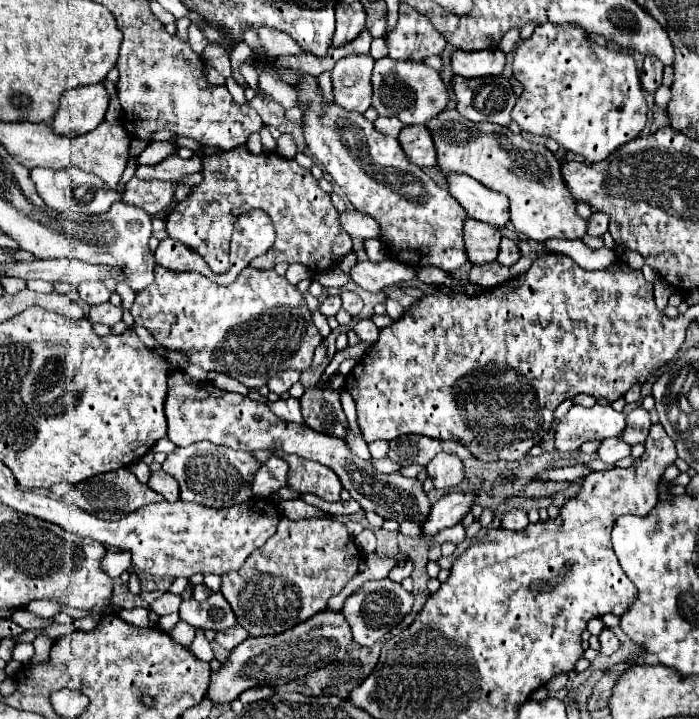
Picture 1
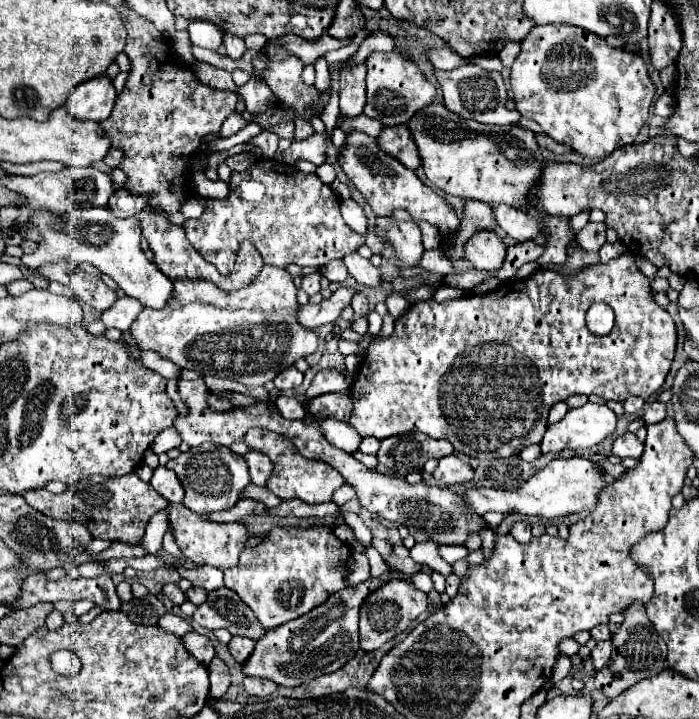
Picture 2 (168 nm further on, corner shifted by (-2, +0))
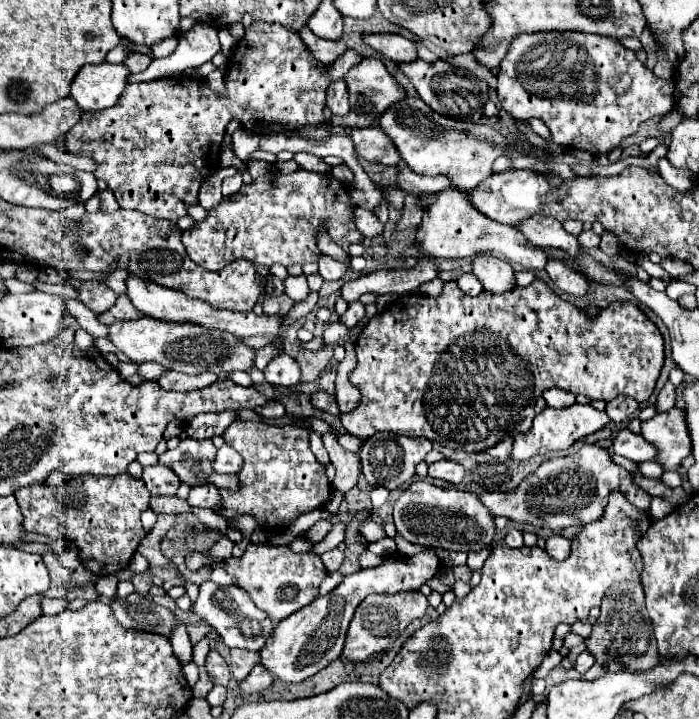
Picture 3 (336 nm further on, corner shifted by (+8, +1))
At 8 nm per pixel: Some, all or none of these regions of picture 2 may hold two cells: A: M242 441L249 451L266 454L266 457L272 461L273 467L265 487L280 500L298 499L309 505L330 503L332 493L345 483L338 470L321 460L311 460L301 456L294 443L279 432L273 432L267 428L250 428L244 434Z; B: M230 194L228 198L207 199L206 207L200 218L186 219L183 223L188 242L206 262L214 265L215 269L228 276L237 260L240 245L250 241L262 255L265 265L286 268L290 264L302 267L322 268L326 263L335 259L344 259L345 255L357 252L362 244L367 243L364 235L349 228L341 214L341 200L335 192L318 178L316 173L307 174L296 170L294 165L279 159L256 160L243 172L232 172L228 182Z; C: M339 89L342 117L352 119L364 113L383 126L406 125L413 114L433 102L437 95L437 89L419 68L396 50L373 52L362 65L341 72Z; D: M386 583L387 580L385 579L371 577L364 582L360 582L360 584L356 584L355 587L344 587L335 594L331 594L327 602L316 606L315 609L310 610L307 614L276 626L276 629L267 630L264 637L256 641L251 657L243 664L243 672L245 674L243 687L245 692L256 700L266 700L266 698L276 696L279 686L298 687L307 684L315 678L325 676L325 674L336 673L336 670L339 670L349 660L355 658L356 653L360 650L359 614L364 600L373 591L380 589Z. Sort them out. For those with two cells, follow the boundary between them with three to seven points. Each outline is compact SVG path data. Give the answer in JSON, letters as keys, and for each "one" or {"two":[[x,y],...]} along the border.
{"A":"one","B":"one","C":{"two":[[365,63],[365,102],[362,109],[363,112]]},"D":{"two":[[245,676],[251,675],[272,679],[279,685]]}}

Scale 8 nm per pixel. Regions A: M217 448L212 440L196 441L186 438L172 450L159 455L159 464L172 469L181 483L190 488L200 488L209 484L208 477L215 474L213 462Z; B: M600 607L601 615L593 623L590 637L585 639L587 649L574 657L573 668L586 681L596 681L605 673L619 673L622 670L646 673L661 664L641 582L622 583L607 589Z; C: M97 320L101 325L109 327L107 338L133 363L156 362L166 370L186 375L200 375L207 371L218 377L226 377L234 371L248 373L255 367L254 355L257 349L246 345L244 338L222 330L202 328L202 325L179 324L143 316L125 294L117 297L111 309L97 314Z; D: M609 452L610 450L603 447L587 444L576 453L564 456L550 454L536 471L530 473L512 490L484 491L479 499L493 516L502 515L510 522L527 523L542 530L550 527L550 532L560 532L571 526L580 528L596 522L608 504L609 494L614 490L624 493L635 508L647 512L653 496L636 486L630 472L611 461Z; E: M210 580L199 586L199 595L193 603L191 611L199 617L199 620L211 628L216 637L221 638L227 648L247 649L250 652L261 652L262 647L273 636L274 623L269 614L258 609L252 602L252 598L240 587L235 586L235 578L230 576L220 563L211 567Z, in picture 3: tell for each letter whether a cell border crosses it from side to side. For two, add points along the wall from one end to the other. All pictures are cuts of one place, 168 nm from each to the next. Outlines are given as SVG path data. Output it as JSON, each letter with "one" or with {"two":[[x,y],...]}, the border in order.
{"A":"one","B":{"two":[[586,650],[593,656],[594,661],[591,667],[582,675]]},"C":{"two":[[143,316],[116,320],[109,327]]},"D":"one","E":{"two":[[209,581],[212,580],[222,585],[234,584]]}}

